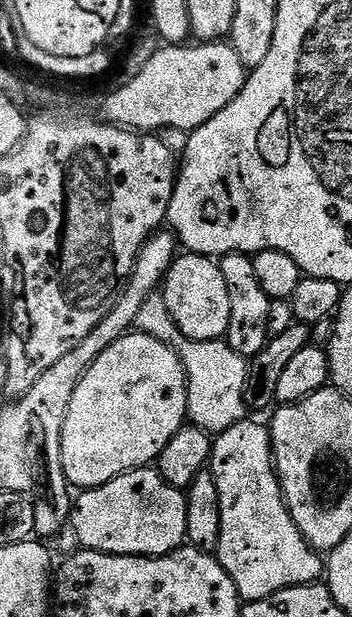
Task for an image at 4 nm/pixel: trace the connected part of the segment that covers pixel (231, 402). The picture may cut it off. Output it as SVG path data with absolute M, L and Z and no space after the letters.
M161 292L143 300L143 308L139 308L135 330L136 333L146 334L167 344L179 356L187 380L187 418L192 425L205 430L211 436L216 436L237 422L246 421L243 388L247 384L249 362L243 356L239 356L239 352L235 352L224 340L200 342L183 336L171 312L167 312L165 295Z

